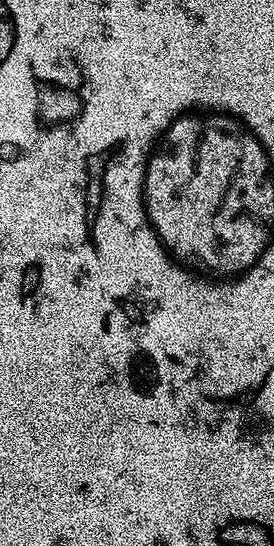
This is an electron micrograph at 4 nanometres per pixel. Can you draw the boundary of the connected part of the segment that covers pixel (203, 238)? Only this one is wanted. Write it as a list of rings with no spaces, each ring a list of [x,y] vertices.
[[[186,113],[174,119],[163,132],[159,146],[145,164],[143,198],[149,223],[170,256],[184,261],[190,268],[206,271],[209,268],[209,118],[205,114]]]

